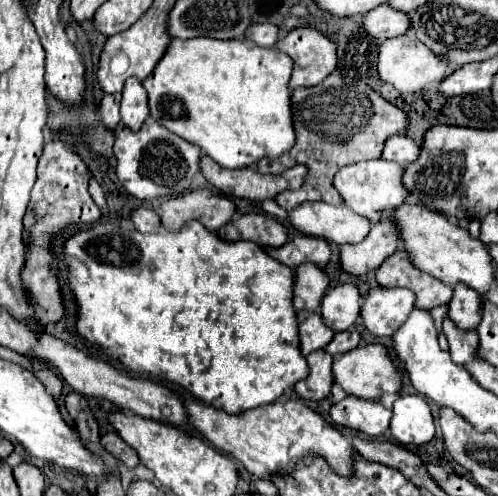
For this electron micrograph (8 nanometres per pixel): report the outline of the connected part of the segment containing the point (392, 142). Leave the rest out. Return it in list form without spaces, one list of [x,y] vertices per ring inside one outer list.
[[[392,135],[388,137],[388,143],[384,143],[384,151],[382,151],[382,159],[386,161],[396,161],[400,165],[410,163],[418,157],[418,143],[412,141],[406,135]]]

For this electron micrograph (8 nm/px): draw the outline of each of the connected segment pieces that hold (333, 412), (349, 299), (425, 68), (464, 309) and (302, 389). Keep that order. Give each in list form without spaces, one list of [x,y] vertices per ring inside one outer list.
[[[346,397],[330,407],[330,417],[336,425],[348,427],[368,437],[382,437],[388,429],[392,411],[384,409],[378,401]]]
[[[352,283],[334,287],[322,299],[320,315],[332,331],[346,331],[360,313],[360,293]]]
[[[400,35],[400,37],[386,39],[378,47],[378,75],[384,83],[390,83],[400,93],[414,93],[414,91],[426,89],[438,83],[440,79],[444,79],[448,71],[450,67],[446,63],[440,63],[440,59],[412,35]]]
[[[456,285],[454,295],[448,303],[450,319],[460,329],[476,329],[482,319],[482,297],[468,285]]]
[[[314,351],[306,357],[308,361],[308,377],[302,379],[300,383],[296,383],[294,391],[306,399],[306,401],[322,401],[324,397],[328,397],[330,387],[332,387],[332,355],[324,353],[324,351]]]

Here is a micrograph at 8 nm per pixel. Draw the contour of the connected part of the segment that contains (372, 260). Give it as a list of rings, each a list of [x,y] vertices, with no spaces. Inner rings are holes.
[[[378,221],[360,243],[346,243],[340,247],[340,267],[344,273],[360,277],[374,271],[400,245],[398,231],[392,223]]]

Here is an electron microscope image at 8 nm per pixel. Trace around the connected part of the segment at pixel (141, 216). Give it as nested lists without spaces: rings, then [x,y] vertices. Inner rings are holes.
[[[134,209],[130,213],[130,219],[140,233],[156,233],[160,229],[160,217],[152,209]]]

